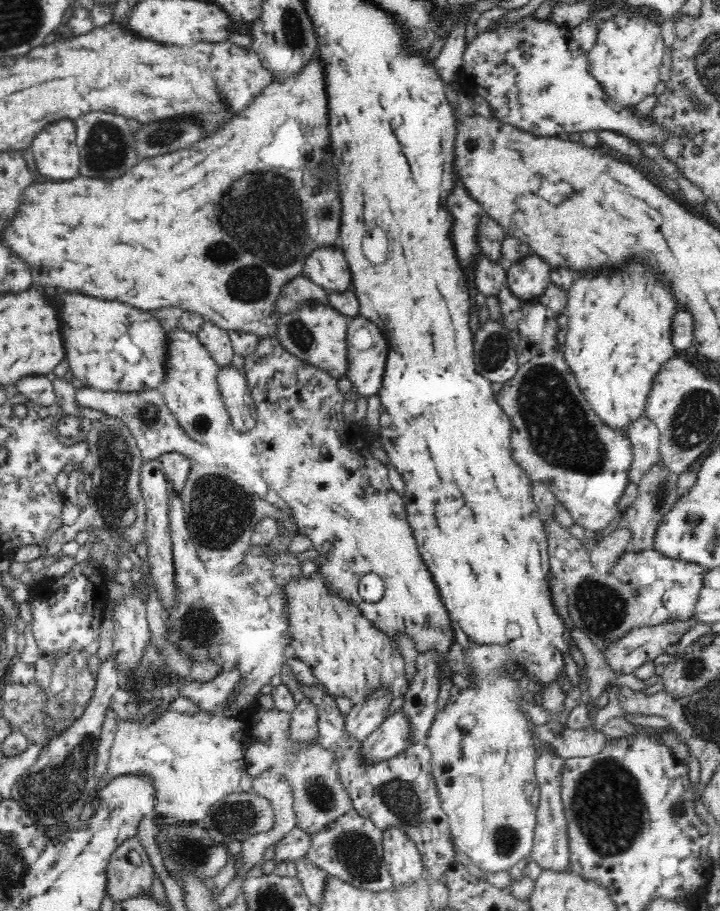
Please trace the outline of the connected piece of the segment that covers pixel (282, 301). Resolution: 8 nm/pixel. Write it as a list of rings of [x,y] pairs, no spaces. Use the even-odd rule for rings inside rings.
[[[302,274],[289,278],[279,290],[276,310],[280,314],[295,309],[296,304],[299,305],[304,301],[324,301],[327,303],[326,290],[321,286],[314,284],[308,277]]]

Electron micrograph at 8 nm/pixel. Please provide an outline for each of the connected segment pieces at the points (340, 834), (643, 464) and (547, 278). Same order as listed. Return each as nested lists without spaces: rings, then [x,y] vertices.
[[[353,809],[322,832],[310,834],[311,848],[306,858],[322,868],[332,878],[338,878],[355,888],[383,892],[392,890],[394,883],[385,868],[382,845],[383,830],[369,818]]]
[[[640,416],[627,424],[627,436],[633,445],[633,459],[627,477],[635,485],[643,472],[660,458],[660,432],[650,418]]]
[[[530,252],[507,265],[506,283],[518,300],[532,300],[551,282],[552,267],[538,253]]]

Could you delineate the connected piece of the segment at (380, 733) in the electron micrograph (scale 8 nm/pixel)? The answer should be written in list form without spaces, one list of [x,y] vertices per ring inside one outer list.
[[[398,702],[380,726],[361,742],[362,757],[382,760],[404,752],[412,745],[410,724],[412,721]]]

